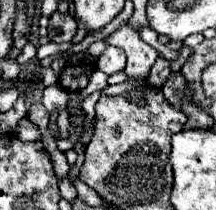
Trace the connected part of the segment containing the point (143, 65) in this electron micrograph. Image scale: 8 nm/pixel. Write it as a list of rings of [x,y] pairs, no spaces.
[[[122,24],[114,34],[104,38],[104,42],[118,46],[126,52],[126,56],[128,56],[128,64],[126,64],[128,78],[134,78],[134,76],[140,76],[142,80],[148,78],[148,72],[158,58],[158,50],[148,46],[138,36],[138,32],[134,28],[130,28],[128,24]]]

